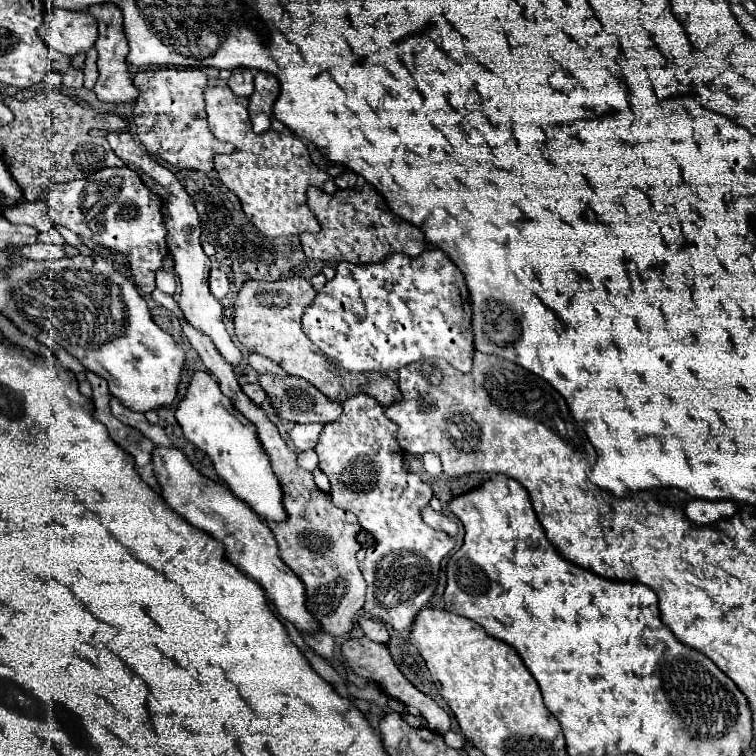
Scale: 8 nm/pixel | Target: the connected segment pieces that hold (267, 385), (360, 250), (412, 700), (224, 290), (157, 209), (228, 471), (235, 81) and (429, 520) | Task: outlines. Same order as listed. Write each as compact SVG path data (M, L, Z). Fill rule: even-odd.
M259 375L259 383L281 419L327 425L341 415L341 403L327 399L305 379L277 379L273 375Z
M363 185L359 189L339 189L333 195L323 193L317 187L307 189L307 205L315 213L321 231L315 235L299 235L303 251L309 259L325 263L381 263L393 253L405 253L409 257L421 255L425 249L423 233L411 223L399 219L391 213L383 197L371 187Z
M355 637L355 639L349 639L349 641L343 643L343 655L345 655L347 663L353 667L353 671L355 671L357 675L361 675L361 677L365 677L365 679L377 681L377 683L381 685L381 689L383 689L387 695L391 695L393 699L399 699L399 701L405 703L405 705L417 707L419 713L427 719L427 727L429 727L429 729L433 729L433 731L437 731L437 733L441 733L441 735L445 735L445 733L449 731L449 715L447 715L429 695L425 695L425 693L421 693L419 689L415 689L415 687L403 677L403 673L401 673L401 671L397 669L397 665L393 663L387 645L375 643L375 641L371 641L369 637Z
M211 269L211 277L209 277L209 287L211 287L211 293L217 297L217 299L223 299L227 293L229 293L229 281L227 281L227 275L219 269Z
M107 167L85 179L59 183L45 193L45 199L23 201L5 209L3 215L11 223L29 225L37 231L49 231L53 225L63 225L81 239L91 239L103 247L117 249L129 259L137 287L145 295L151 295L155 289L155 271L161 269L161 261L167 253L167 229L163 225L161 203L161 197L149 191L133 169Z
M203 371L191 373L189 387L185 399L179 403L175 417L185 433L185 437L207 453L213 461L217 475L229 485L229 489L245 501L263 521L285 523L285 507L283 507L283 491L269 469L269 455L261 445L253 423L245 421L241 413L237 413L235 405L225 397L217 385L217 381Z
M233 69L227 85L235 95L249 97L253 93L253 73L249 69Z
M425 507L425 509L421 511L421 515L423 515L423 521L425 521L429 527L439 529L439 531L445 531L445 533L449 533L451 537L457 535L457 523L455 523L451 517L447 517L445 513L437 513L437 511L433 511L431 507Z

